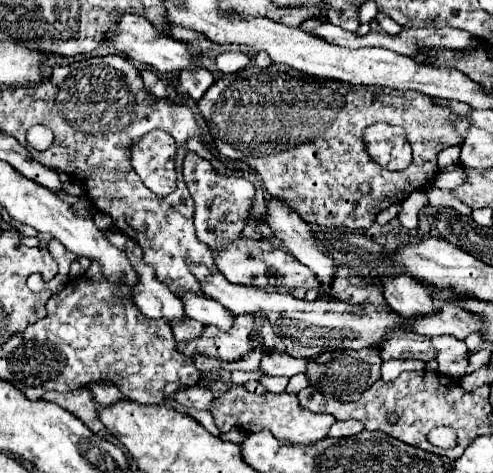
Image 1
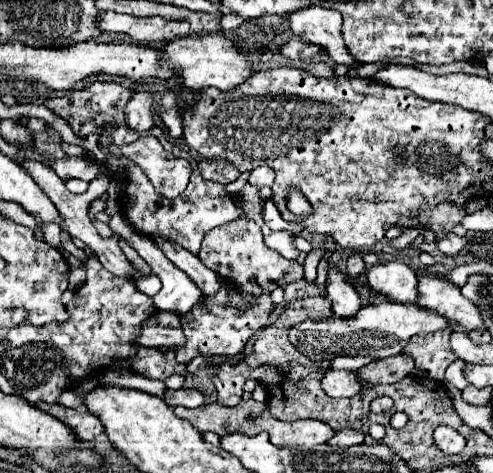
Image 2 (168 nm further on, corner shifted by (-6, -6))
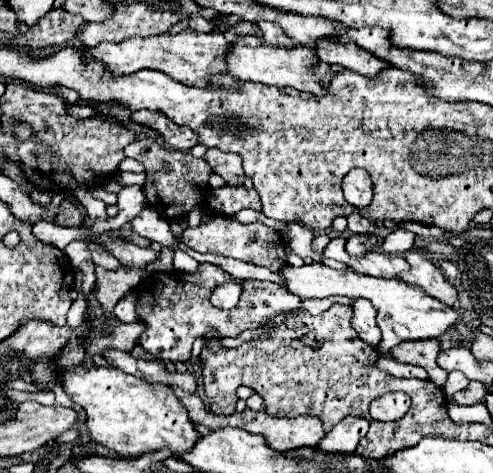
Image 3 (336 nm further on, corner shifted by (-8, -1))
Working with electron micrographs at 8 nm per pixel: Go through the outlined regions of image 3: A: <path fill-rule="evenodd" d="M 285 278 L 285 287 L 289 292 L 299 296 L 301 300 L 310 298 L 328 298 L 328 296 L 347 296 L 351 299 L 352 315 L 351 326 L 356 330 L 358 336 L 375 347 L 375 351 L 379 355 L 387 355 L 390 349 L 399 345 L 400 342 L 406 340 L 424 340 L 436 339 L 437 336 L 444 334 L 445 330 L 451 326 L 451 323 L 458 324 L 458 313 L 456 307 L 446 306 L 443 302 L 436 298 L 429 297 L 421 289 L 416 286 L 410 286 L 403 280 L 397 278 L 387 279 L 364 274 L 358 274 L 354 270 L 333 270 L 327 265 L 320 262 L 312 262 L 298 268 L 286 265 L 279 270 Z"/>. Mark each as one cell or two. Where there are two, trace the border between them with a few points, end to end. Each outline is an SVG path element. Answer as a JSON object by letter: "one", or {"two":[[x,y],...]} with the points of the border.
{"A":{"two":[[350,298],[366,298],[372,304],[380,330],[379,341],[374,346]]}}

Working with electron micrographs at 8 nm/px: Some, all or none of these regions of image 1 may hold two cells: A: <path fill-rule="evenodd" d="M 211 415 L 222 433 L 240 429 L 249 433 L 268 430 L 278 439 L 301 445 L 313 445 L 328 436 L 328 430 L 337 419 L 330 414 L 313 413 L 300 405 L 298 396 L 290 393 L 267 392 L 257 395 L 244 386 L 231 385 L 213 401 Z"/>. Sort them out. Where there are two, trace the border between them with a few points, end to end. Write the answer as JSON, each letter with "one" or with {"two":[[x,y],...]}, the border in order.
{"A":"one"}

